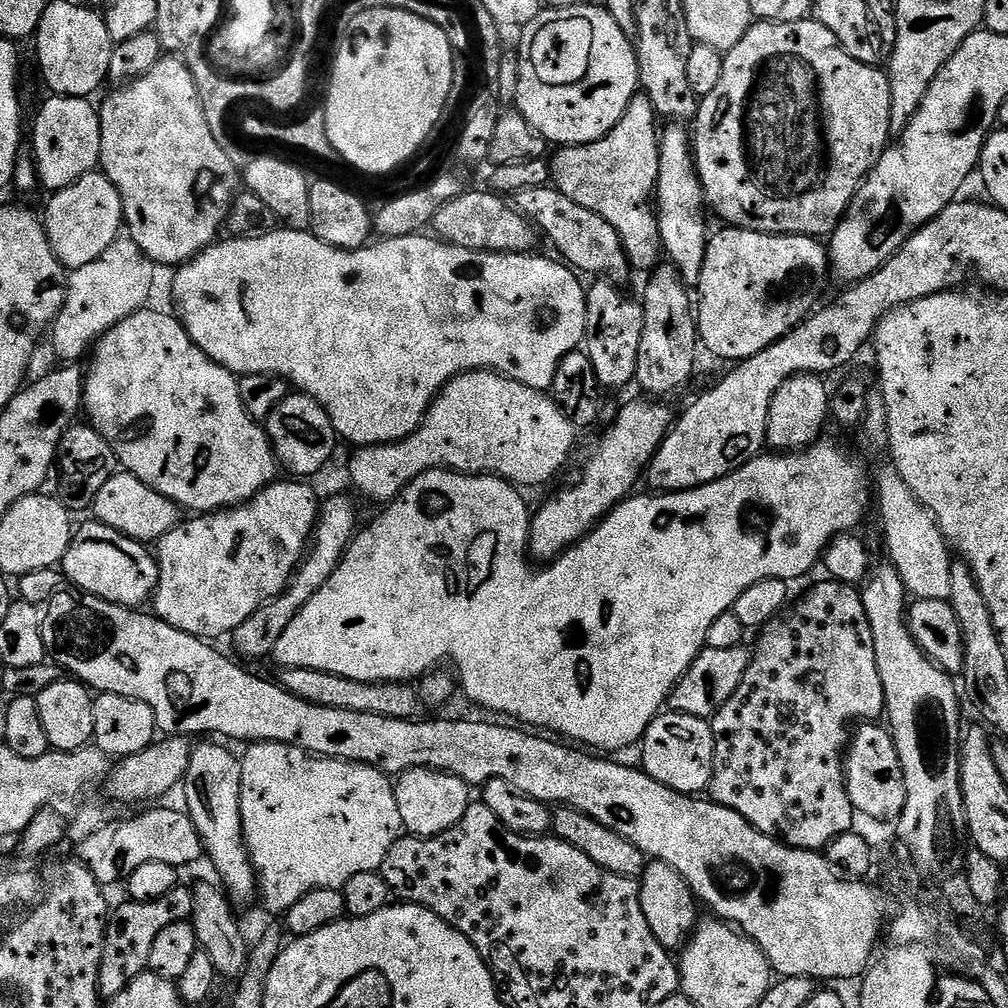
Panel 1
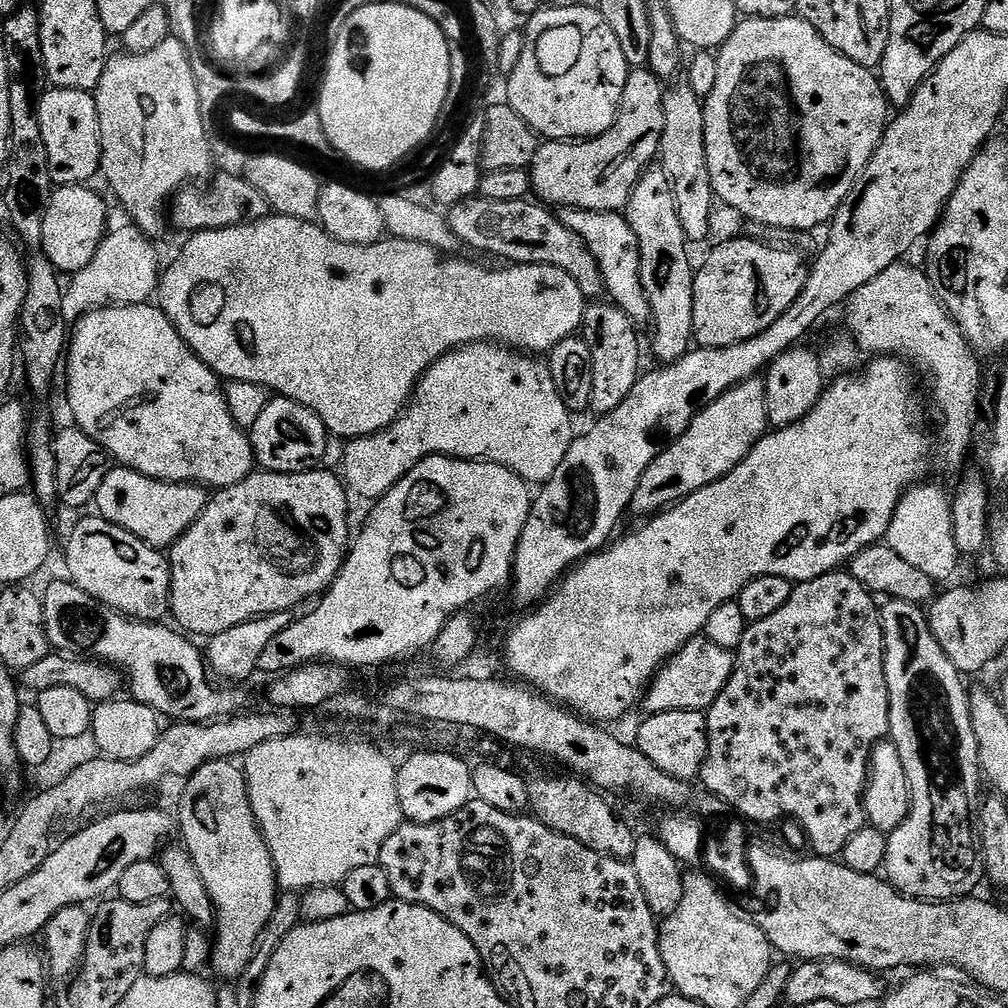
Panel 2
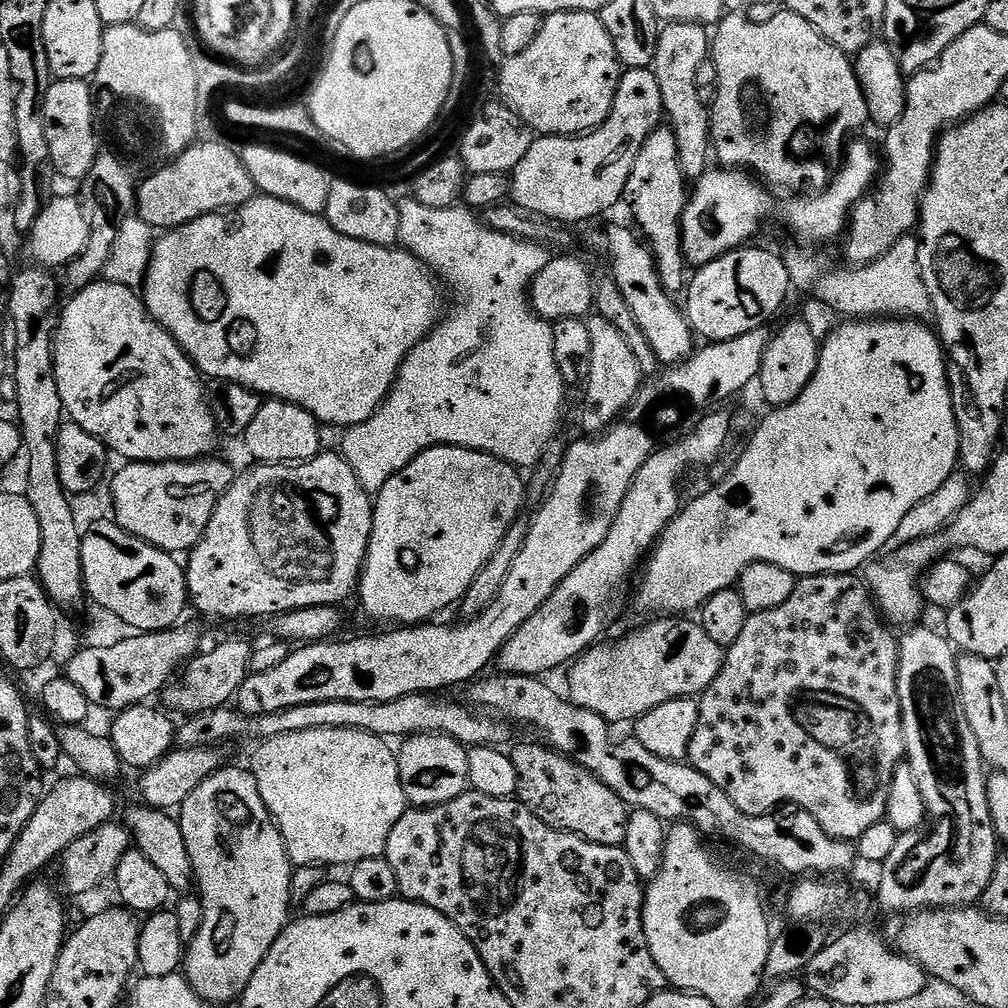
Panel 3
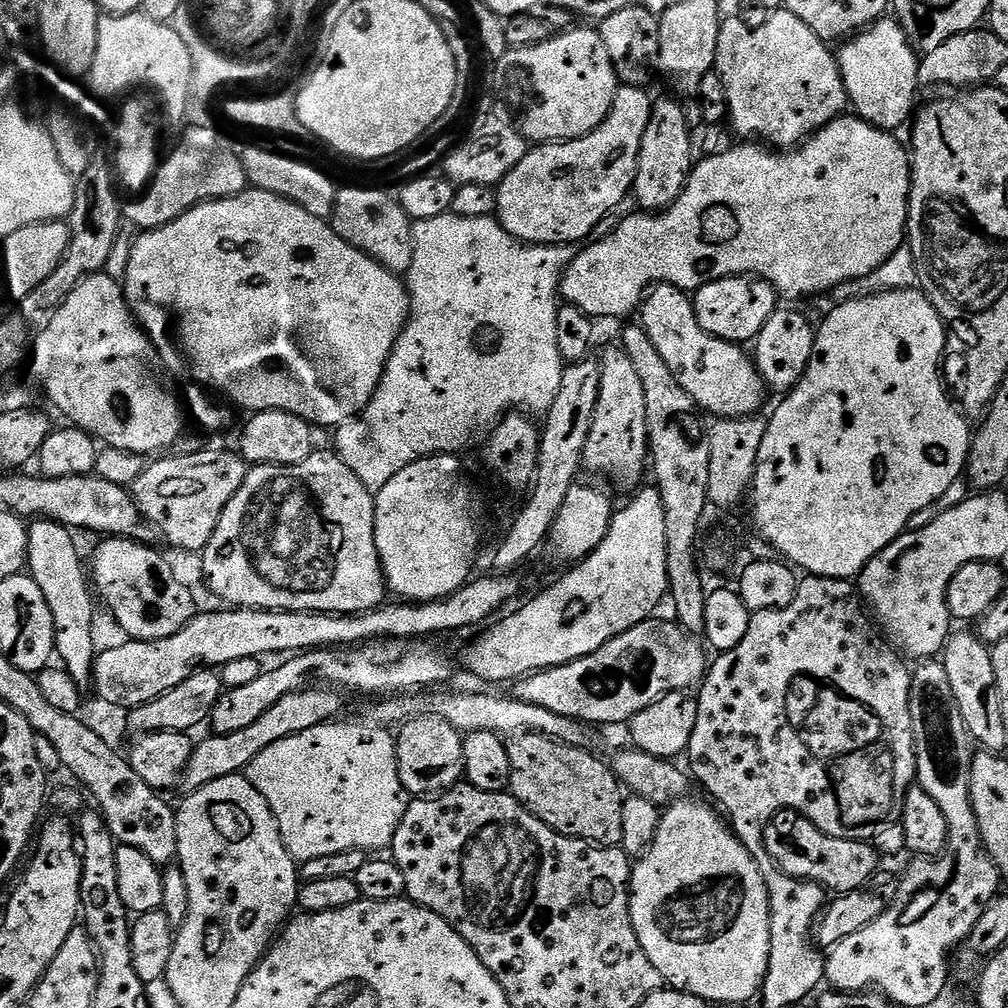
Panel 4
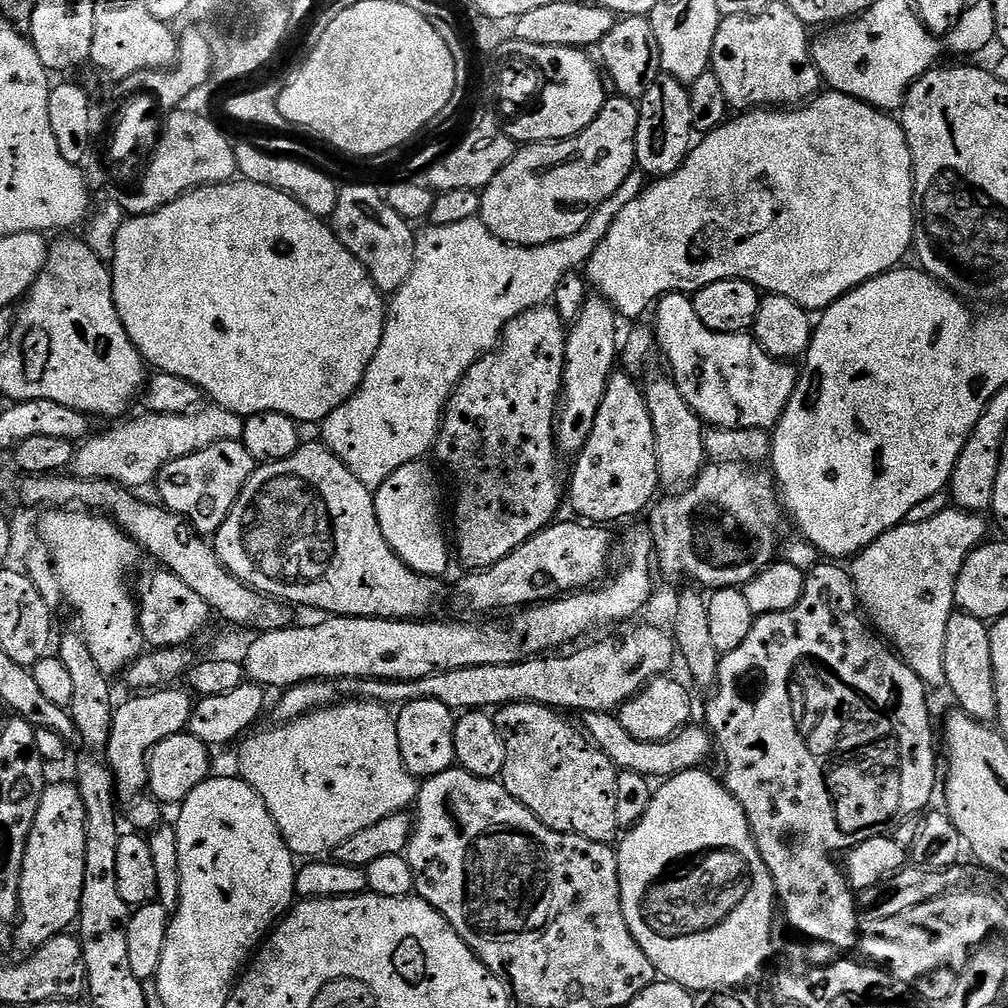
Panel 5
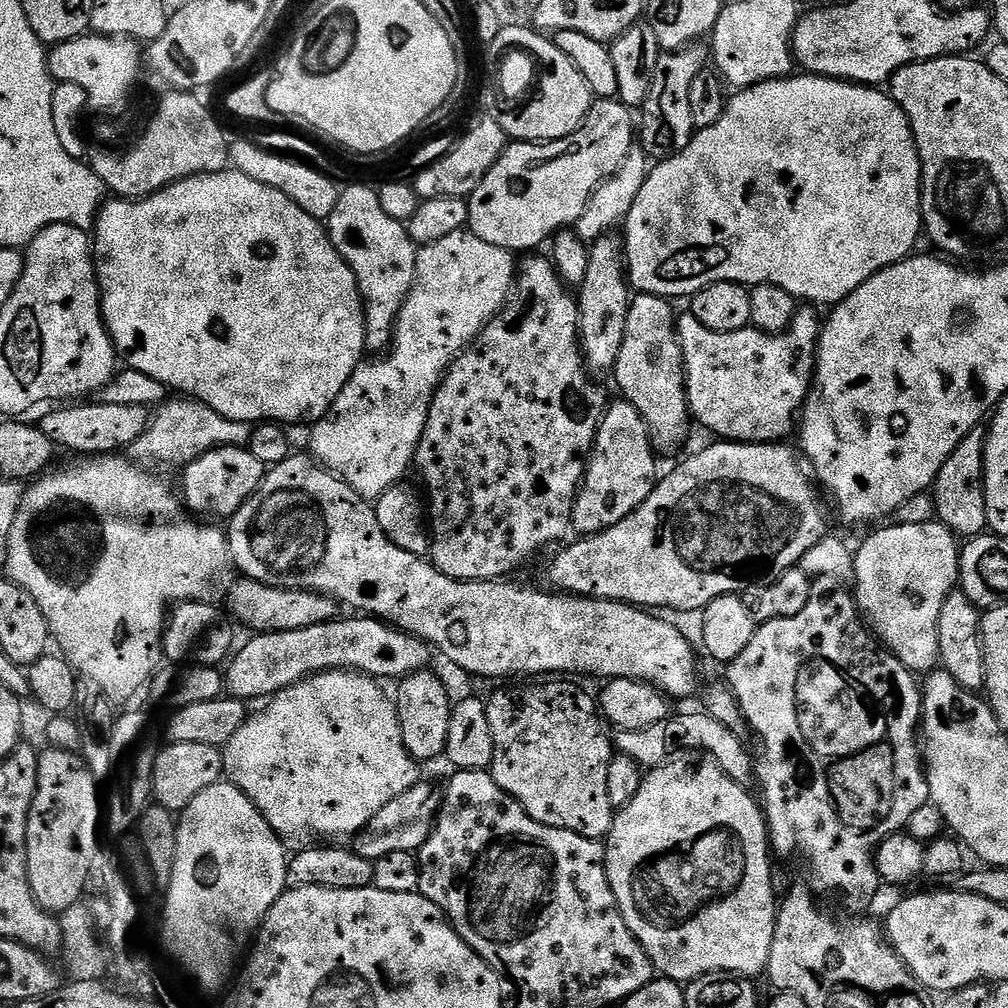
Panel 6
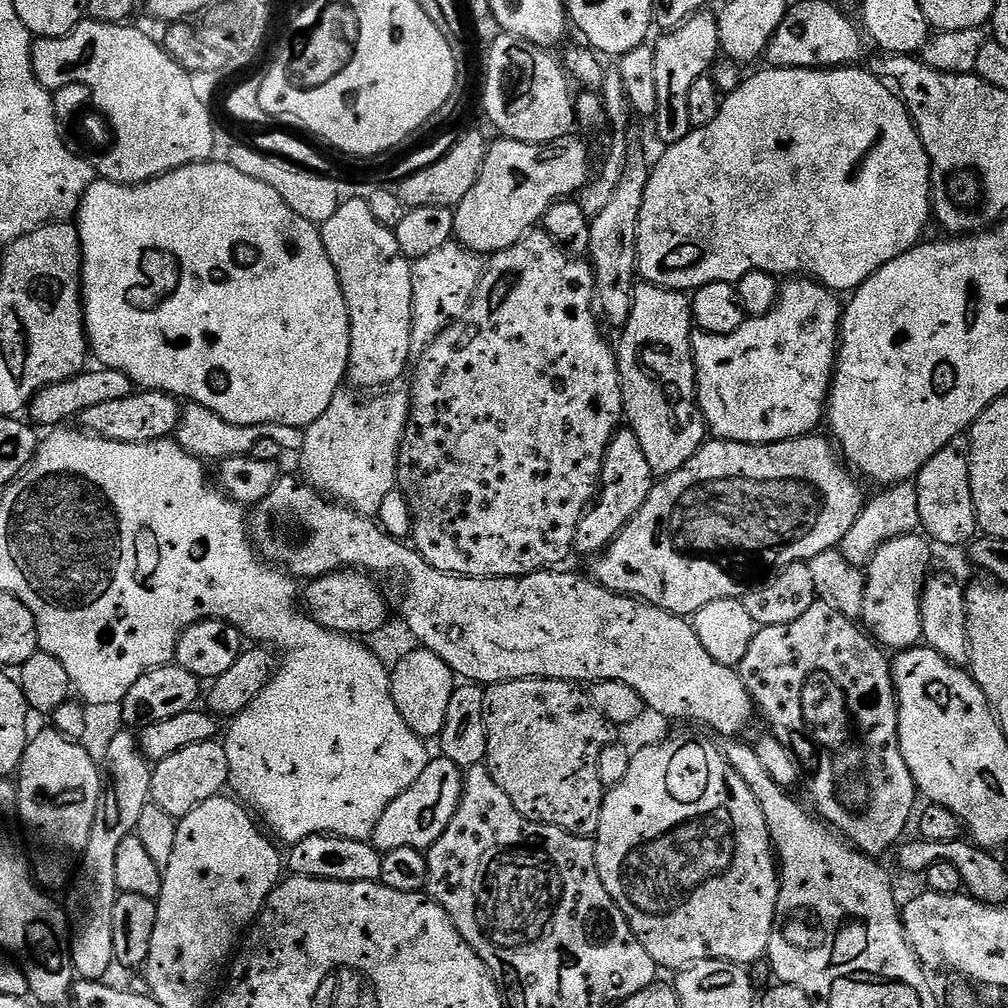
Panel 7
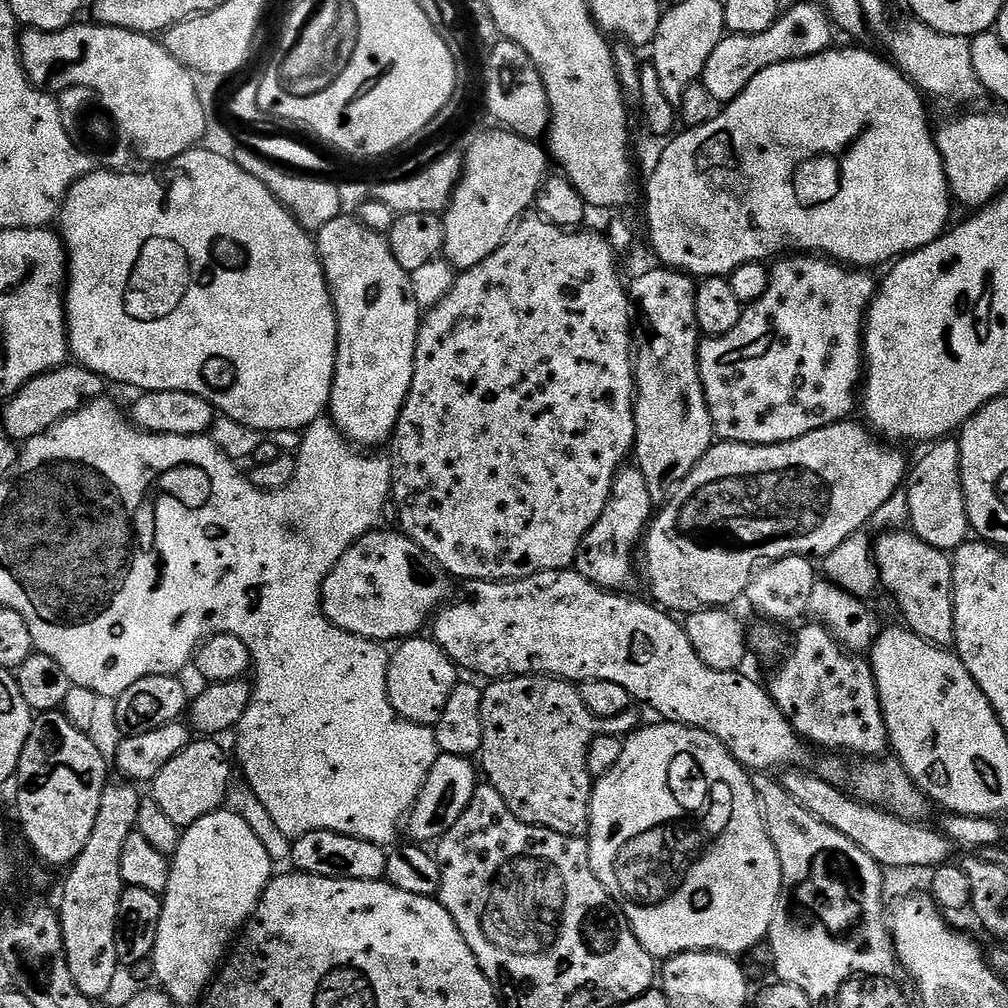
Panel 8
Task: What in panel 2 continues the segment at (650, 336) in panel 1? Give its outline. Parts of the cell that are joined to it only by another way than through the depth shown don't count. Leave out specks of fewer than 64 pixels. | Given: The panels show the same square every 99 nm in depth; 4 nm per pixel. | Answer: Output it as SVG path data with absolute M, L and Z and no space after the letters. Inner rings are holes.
M652 166L640 177L628 199L628 205L622 210L624 219L630 222L630 230L638 234L638 250L640 251L640 285L650 302L652 319L650 328L656 333L652 336L652 352L661 365L673 364L678 358L685 356L694 344L692 327L694 326L694 282L696 272L692 260L688 257L690 241L682 230L682 222L678 222L678 206L674 202L674 190L670 186L670 178L663 167Z

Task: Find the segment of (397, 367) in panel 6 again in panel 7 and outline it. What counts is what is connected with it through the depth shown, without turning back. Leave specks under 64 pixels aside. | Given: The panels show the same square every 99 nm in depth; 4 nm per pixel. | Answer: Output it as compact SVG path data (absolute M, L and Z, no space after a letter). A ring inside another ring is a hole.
M450 242L442 246L442 250L434 250L434 254L426 254L426 258L415 261L412 266L412 347L416 350L427 348L438 334L472 304L472 295L480 285L482 260L477 253L465 248L459 242ZM341 390L334 394L334 402L326 406L326 414L318 418L309 428L304 429L305 445L298 453L303 479L325 497L331 498L361 516L375 517L386 502L386 494L397 491L396 467L400 457L400 443L404 441L404 431L410 415L410 396L407 391L384 390L363 400L355 391Z

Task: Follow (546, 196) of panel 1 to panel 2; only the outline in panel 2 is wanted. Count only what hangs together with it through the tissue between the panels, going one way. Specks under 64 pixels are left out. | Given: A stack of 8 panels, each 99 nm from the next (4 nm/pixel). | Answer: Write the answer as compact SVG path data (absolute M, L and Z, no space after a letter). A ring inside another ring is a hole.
M562 208L558 215L560 221L594 254L598 262L598 270L602 270L605 293L611 303L618 305L637 326L644 326L652 319L650 302L640 285L640 251L638 250L638 234L630 230L630 222L620 212L599 212L598 210L582 210L581 208Z

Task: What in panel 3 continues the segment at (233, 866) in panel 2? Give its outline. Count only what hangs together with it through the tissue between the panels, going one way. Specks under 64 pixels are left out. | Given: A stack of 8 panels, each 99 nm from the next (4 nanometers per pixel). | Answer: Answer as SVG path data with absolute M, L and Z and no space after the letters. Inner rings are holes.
M231 766L221 768L180 805L178 819L198 888L200 884L198 895L204 907L202 926L192 943L187 945L182 972L197 996L209 1005L235 1001L246 990L250 978L254 978L254 970L262 966L270 946L274 946L290 923L288 908L293 907L290 882L294 865L288 858L275 820L262 802L262 794L258 794L256 778L251 771L244 769L243 772Z

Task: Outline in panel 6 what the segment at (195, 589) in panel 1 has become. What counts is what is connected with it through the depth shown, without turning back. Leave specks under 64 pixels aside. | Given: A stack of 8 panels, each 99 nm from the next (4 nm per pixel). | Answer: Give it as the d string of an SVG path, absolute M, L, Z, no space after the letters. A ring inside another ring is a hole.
M292 454L289 455L287 460L283 460L280 464L271 465L265 471L264 482L260 485L259 490L256 491L248 501L241 508L236 511L226 524L226 535L228 537L228 555L230 557L231 563L233 565L237 564L241 568L241 573L246 574L247 579L257 580L263 584L269 584L271 588L298 588L302 592L319 592L322 596L329 596L331 600L339 602L341 605L349 604L352 608L357 608L357 613L367 614L369 617L375 618L377 620L383 620L385 624L391 624L393 628L401 631L407 632L409 636L416 636L420 640L426 641L429 646L431 646L437 653L440 652L449 660L452 664L457 664L464 672L469 672L472 676L489 676L490 679L496 680L499 676L532 676L528 678L544 678L547 672L577 672L580 676L604 676L608 680L617 680L618 678L630 678L631 680L643 680L645 684L652 684L659 692L664 693L665 696L671 698L673 701L684 700L687 696L692 696L701 691L702 683L700 684L700 672L696 669L696 652L692 649L692 644L671 624L668 620L659 620L659 615L653 614L651 611L645 610L635 604L626 604L619 600L595 600L593 596L574 596L571 594L557 594L555 591L547 590L548 592L539 592L536 588L527 588L524 584L508 584L512 582L501 582L500 580L455 580L450 578L446 574L442 574L425 559L424 556L415 556L410 550L402 550L397 544L394 543L390 537L385 534L382 530L382 526L378 522L376 517L376 509L373 507L369 501L361 498L356 491L354 491L346 481L340 479L339 476L328 471L327 468L321 466L311 455L308 454Z

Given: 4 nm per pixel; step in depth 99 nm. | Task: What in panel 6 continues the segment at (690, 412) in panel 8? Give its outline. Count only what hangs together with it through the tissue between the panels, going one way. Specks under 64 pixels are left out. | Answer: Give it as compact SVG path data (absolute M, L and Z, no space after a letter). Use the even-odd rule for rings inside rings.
M639 293L631 299L627 314L627 324L622 350L618 354L618 362L614 369L616 384L620 387L619 395L636 407L638 414L646 422L648 432L652 435L652 447L657 453L676 452L688 440L688 388L684 384L684 355L680 353L680 341L676 334L674 314L667 299L659 296Z

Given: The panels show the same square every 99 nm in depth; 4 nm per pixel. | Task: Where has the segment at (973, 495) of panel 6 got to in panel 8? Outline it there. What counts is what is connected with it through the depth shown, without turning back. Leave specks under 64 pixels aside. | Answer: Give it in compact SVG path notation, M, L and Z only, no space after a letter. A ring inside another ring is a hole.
M945 438L929 443L924 450L924 457L911 465L906 477L910 506L908 524L911 531L922 538L922 542L934 546L940 552L952 554L970 539L966 498L960 477L960 442L956 438Z

